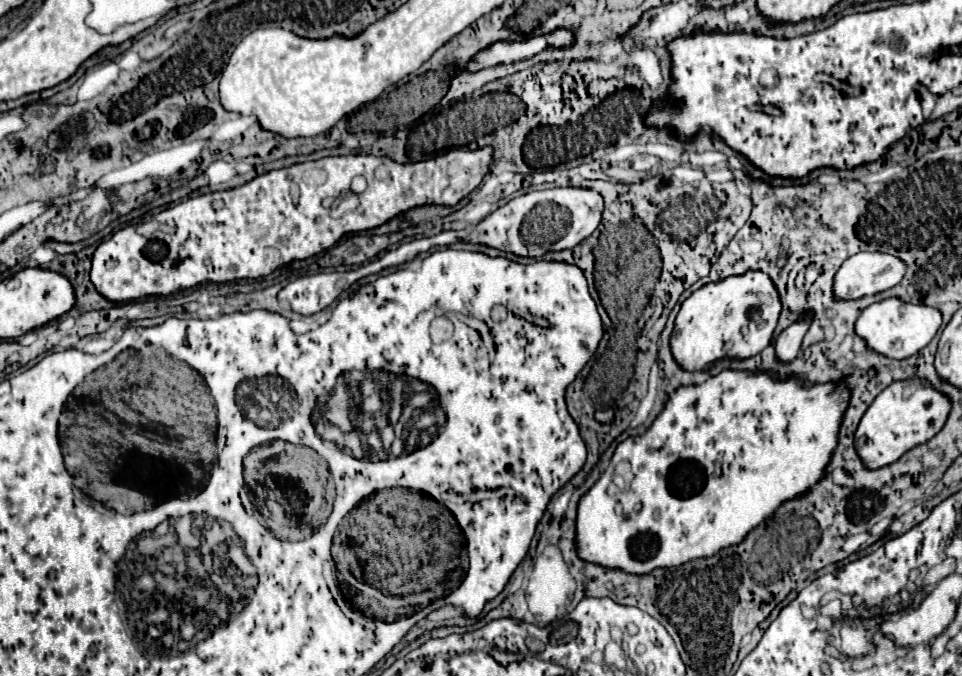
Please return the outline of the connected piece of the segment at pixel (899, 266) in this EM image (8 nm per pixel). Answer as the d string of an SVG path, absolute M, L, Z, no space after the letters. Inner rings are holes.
M858 252L834 274L834 300L860 300L896 286L904 276L904 262L882 252Z

